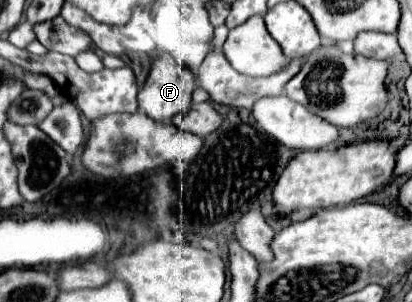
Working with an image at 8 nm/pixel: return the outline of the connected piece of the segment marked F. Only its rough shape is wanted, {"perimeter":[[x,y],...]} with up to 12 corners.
{"perimeter":[[169,54],[151,66],[137,96],[157,122],[187,112],[195,76]]}

